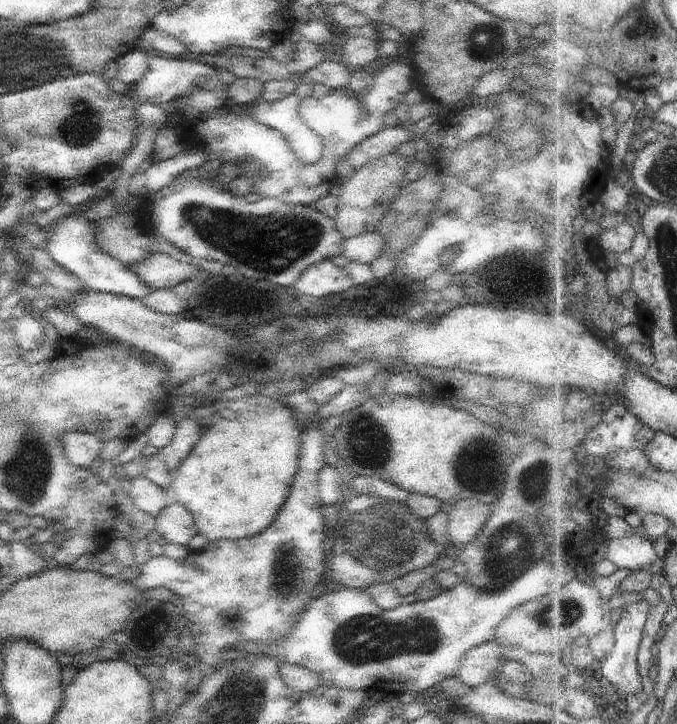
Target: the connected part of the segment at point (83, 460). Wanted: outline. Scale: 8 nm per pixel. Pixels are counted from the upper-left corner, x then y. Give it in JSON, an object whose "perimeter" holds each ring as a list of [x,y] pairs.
{"perimeter":[[[70,430],[62,436],[66,458],[78,468],[89,466],[100,456],[104,441],[100,440],[99,433],[91,431]]]}

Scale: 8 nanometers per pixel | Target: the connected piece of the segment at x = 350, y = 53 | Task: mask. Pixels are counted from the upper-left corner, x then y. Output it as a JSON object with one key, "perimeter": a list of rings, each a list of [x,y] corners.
{"perimeter":[[[349,37],[341,50],[343,63],[350,70],[361,69],[382,58],[380,43],[366,37]]]}

